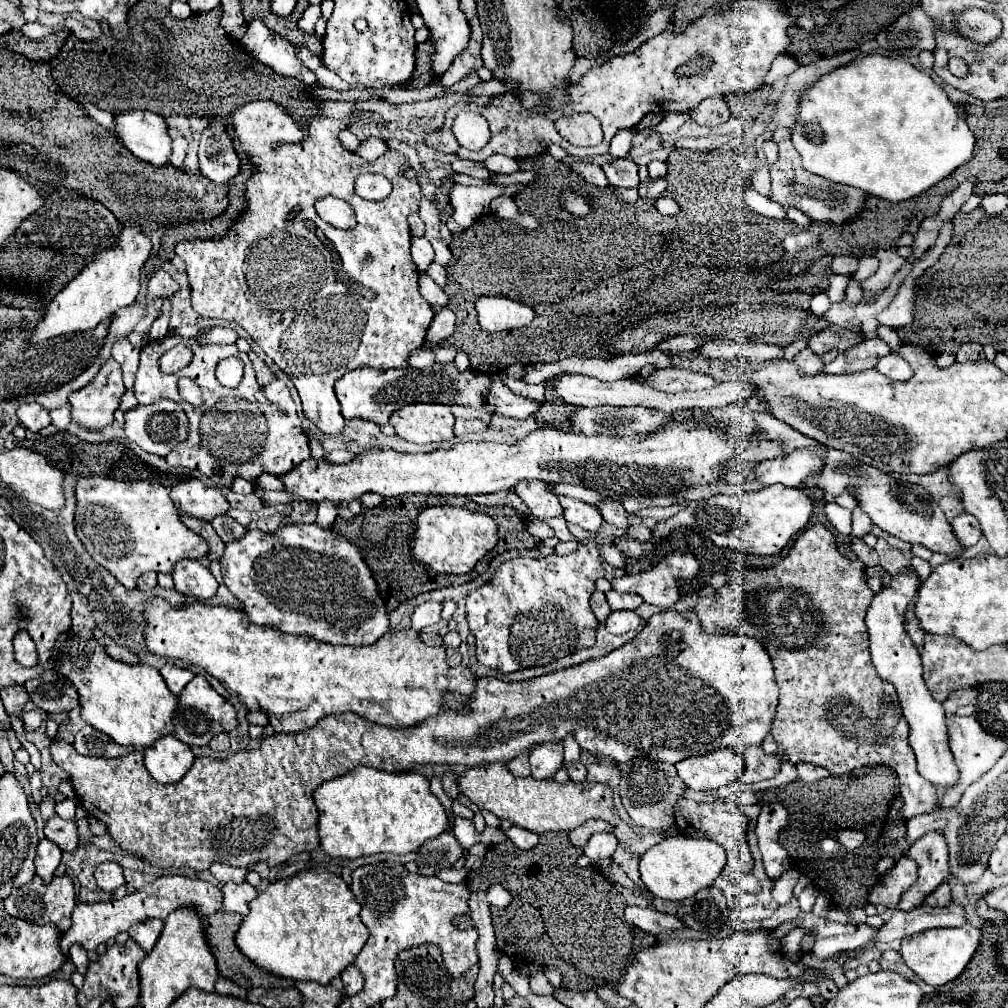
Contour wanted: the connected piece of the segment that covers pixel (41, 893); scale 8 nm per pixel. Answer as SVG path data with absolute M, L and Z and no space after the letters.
M34 875L34 879L30 883L26 883L24 887L18 887L16 891L12 891L12 895L8 895L8 899L4 899L4 909L8 915L20 917L20 919L24 919L28 923L36 923L36 925L52 923L60 931L68 931L70 915L72 915L74 907L76 907L76 895L74 895L72 879L68 875L54 877L50 883L44 883L38 875Z

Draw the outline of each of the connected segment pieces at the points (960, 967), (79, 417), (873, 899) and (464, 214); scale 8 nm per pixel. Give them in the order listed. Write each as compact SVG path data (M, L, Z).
M970 923L960 925L956 929L928 929L920 935L906 937L902 941L902 951L900 953L906 961L906 965L924 983L928 983L930 987L940 987L940 985L946 985L950 981L954 981L964 971L964 967L970 963L974 951L980 945L980 937L982 937L980 929L972 927Z
M110 359L92 383L70 395L72 421L90 431L110 425L114 421L114 411L120 407L124 391L122 369L114 359Z
M902 856L894 867L884 873L874 889L868 893L868 901L872 905L884 905L888 909L896 907L902 893L918 879L917 862L909 856Z
M454 185L450 189L450 203L454 209L454 221L468 229L482 213L484 207L488 207L496 197L506 195L514 197L522 193L528 185L510 185L510 187L498 187L498 185L480 185L480 187L466 187L466 185Z

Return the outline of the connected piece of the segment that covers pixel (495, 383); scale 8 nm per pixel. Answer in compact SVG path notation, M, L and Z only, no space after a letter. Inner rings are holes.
M498 375L492 377L492 385L486 395L486 405L492 405L496 409L496 413L502 413L502 415L514 417L514 419L528 419L532 413L536 413L542 407L542 403L536 399L514 395L500 381Z

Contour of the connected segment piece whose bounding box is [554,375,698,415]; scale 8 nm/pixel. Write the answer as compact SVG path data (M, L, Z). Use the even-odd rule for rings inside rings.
M562 375L556 377L554 381L556 397L564 399L568 405L580 405L580 407L598 407L598 405L640 405L640 407L654 407L664 413L674 413L678 409L688 409L688 407L698 407L698 393L688 391L688 393L664 393L656 391L654 387L648 387L638 381L638 377L626 377L618 381L600 381L588 375Z

